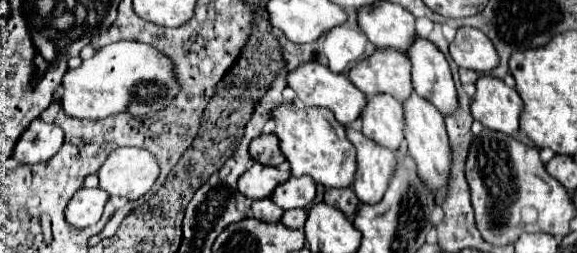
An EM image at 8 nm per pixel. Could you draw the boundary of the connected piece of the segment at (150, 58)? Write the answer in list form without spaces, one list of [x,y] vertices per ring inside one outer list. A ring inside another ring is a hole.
[[[117,41],[101,47],[91,59],[65,73],[63,95],[59,101],[69,117],[101,121],[123,111],[129,111],[131,115],[159,111],[161,107],[173,103],[175,95],[177,83],[173,79],[173,65],[165,59],[165,55],[147,43]]]

